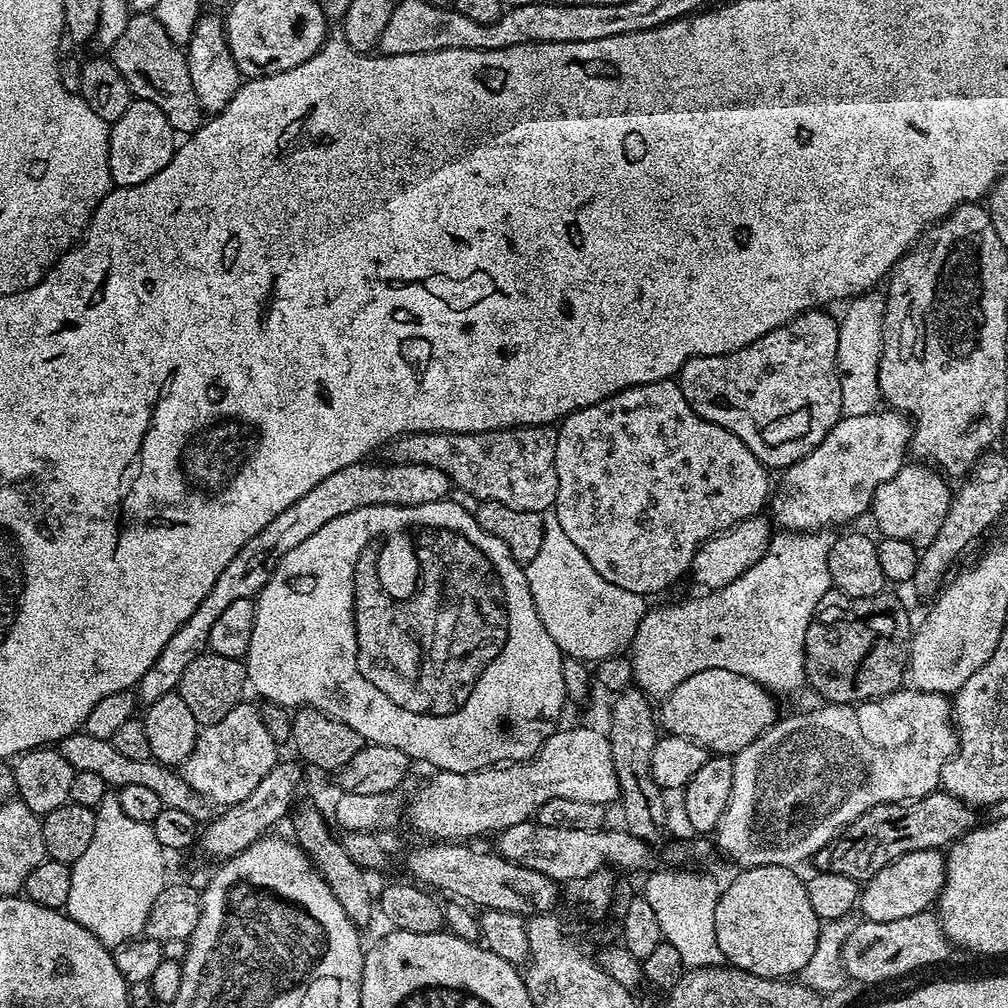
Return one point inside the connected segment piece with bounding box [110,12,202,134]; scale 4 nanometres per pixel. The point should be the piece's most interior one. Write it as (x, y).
(156, 68)

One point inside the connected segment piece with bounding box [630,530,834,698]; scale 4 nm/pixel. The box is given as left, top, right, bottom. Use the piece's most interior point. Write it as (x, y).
(756, 626)

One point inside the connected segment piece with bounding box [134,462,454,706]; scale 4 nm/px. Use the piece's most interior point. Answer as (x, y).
(362, 484)

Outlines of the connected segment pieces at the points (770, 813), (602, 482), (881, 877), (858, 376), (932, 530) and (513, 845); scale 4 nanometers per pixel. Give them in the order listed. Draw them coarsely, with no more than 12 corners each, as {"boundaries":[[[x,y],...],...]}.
{"boundaries":[[[948,696],[819,705],[735,753],[714,829],[800,866],[941,787]],[[675,379],[556,428],[554,511],[645,598],[769,469]],[[945,853],[902,854],[863,881],[859,915],[895,922],[929,911]],[[886,296],[847,301],[838,323],[844,416],[881,407]],[[908,462],[882,482],[870,516],[881,537],[923,550],[954,492],[937,469]],[[532,820],[499,833],[498,851],[551,880],[599,868],[653,867],[627,830],[562,830]]]}

